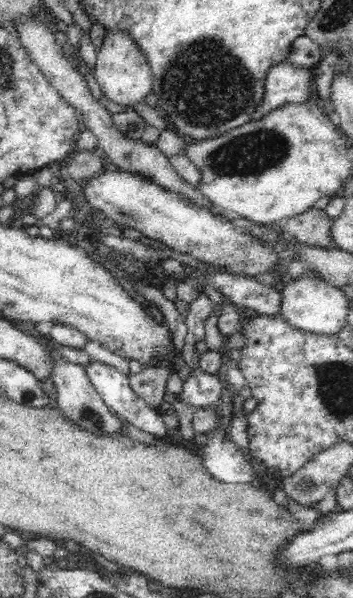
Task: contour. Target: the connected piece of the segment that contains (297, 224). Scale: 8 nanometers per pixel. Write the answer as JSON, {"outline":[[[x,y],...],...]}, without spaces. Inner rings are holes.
{"outline":[[[310,208],[300,215],[279,219],[277,223],[284,228],[285,233],[299,239],[301,243],[317,244],[327,247],[332,240],[330,231],[333,219],[324,210]]]}

